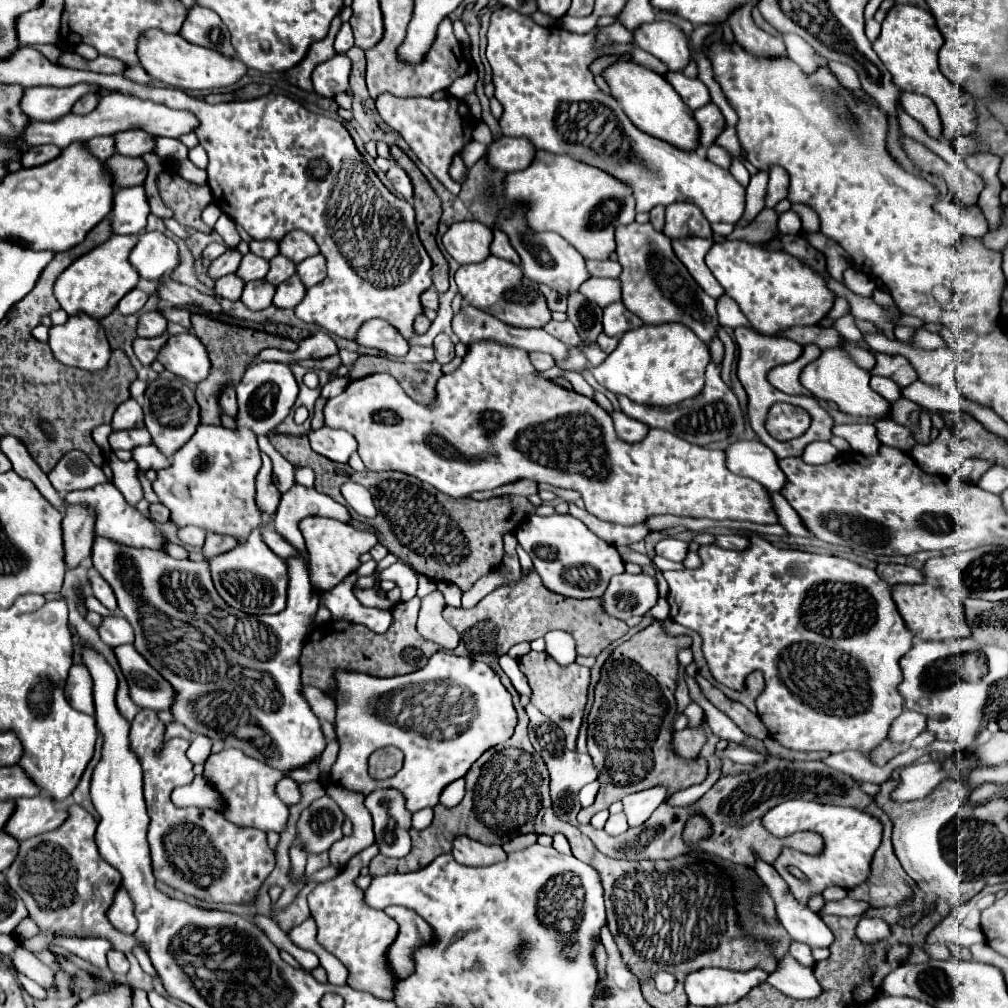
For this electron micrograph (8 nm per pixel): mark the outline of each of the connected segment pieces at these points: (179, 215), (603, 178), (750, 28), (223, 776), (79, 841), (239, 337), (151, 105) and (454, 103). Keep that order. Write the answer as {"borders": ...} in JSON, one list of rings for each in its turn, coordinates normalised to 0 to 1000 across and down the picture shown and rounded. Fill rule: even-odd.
{"borders":[[[[168,163],[166,169],[158,177],[158,190],[164,198],[164,202],[174,210],[174,218],[182,224],[188,224],[191,228],[199,228],[203,232],[209,232],[211,228],[201,222],[199,210],[201,206],[211,198],[207,187],[189,183],[182,179],[174,171],[174,163]]],[[[535,149],[531,153],[531,159],[525,167],[509,171],[503,175],[501,179],[501,188],[499,194],[503,200],[519,200],[523,206],[523,218],[525,218],[525,226],[529,226],[531,230],[539,230],[539,228],[547,228],[553,232],[559,232],[561,238],[564,238],[564,242],[568,242],[572,246],[572,250],[576,250],[578,256],[590,256],[590,258],[602,258],[604,252],[610,248],[610,226],[614,222],[624,222],[630,218],[630,196],[628,196],[628,188],[624,187],[624,183],[612,179],[610,175],[598,171],[596,167],[578,163],[568,159],[566,155],[561,153],[545,153],[541,149]],[[602,198],[610,198],[614,202],[612,212],[602,210],[600,208],[600,200]]],[[[745,4],[739,8],[733,8],[723,18],[723,26],[729,34],[731,44],[743,54],[753,56],[753,58],[779,58],[781,50],[779,50],[777,40],[751,28],[745,18],[745,8],[747,8]]],[[[221,742],[215,748],[209,748],[203,754],[201,772],[205,778],[221,792],[221,804],[219,810],[235,819],[241,821],[255,821],[261,825],[275,825],[279,827],[285,819],[287,802],[277,794],[273,780],[281,772],[281,766],[275,766],[273,762],[267,762],[265,758],[251,754],[249,750],[243,750],[243,746],[235,742]]],[[[70,798],[68,813],[61,821],[21,835],[19,847],[7,863],[9,879],[23,891],[29,909],[41,925],[64,931],[104,931],[112,942],[122,946],[132,944],[134,938],[146,944],[142,935],[114,923],[104,909],[120,879],[120,867],[96,845],[94,823],[96,813],[84,802]]],[[[189,312],[189,321],[191,321],[191,331],[195,331],[195,335],[205,345],[205,351],[209,355],[207,375],[201,377],[199,381],[195,381],[195,387],[193,387],[193,395],[195,395],[195,401],[199,405],[199,419],[201,421],[219,421],[217,419],[219,405],[215,401],[217,387],[223,381],[231,381],[231,379],[235,381],[237,375],[241,373],[241,369],[249,363],[249,357],[259,347],[263,347],[263,345],[277,345],[277,347],[285,347],[285,349],[295,347],[295,339],[291,339],[287,335],[249,327],[249,325],[239,325],[239,323],[231,323],[231,321],[223,321],[223,319],[209,315],[209,313],[203,313],[203,312]]],[[[108,91],[100,97],[100,103],[96,105],[96,111],[76,115],[76,113],[66,113],[55,121],[31,121],[31,125],[23,131],[21,135],[21,145],[31,147],[37,143],[55,143],[59,147],[66,147],[72,141],[84,141],[94,135],[108,135],[114,131],[122,131],[128,127],[144,127],[144,131],[150,131],[152,135],[182,135],[188,131],[193,131],[197,127],[197,119],[186,111],[186,109],[172,109],[162,103],[156,103],[152,99],[142,99],[130,93],[118,93],[118,91]]],[[[378,93],[374,97],[374,109],[378,117],[396,131],[402,141],[408,145],[408,149],[414,153],[414,157],[432,173],[432,177],[449,192],[455,192],[453,183],[445,175],[445,163],[451,153],[459,149],[461,143],[467,141],[469,127],[473,125],[471,117],[465,111],[465,105],[459,99],[453,97],[396,97],[390,93]]]]}

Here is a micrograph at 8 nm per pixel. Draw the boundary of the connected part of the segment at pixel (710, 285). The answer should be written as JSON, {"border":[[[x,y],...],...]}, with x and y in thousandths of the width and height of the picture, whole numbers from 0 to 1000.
{"border":[[[680,236],[680,238],[668,238],[668,248],[672,250],[672,256],[682,264],[684,272],[689,276],[689,280],[709,298],[715,296],[719,290],[715,282],[709,278],[705,268],[699,262],[699,254],[705,246],[705,238],[695,236]]]}

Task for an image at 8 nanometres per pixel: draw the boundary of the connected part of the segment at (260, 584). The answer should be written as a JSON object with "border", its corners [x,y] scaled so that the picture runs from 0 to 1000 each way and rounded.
{"border":[[[253,524],[247,534],[231,544],[233,548],[223,548],[207,554],[207,567],[217,591],[231,603],[247,609],[275,609],[283,605],[285,593],[285,556],[271,550],[271,546],[261,538],[259,524]]]}

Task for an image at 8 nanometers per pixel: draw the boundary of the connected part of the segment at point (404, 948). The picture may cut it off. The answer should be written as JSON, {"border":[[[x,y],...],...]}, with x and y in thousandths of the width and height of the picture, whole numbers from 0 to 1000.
{"border":[[[384,899],[382,907],[388,909],[396,917],[396,929],[390,940],[386,940],[386,958],[390,960],[390,966],[394,970],[398,968],[404,970],[408,968],[408,964],[412,964],[410,944],[416,938],[430,935],[430,923],[414,905],[406,901]]]}

